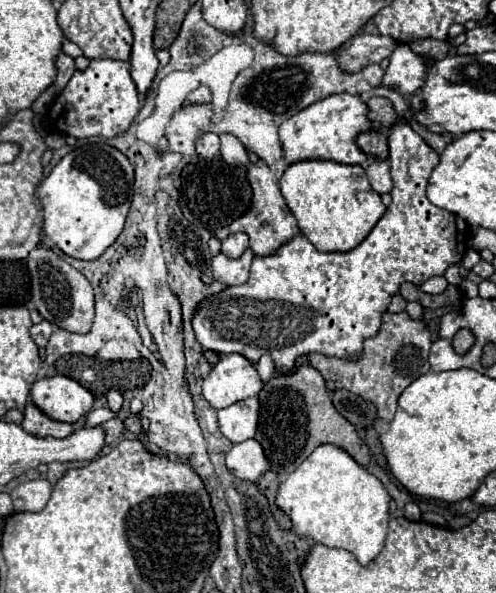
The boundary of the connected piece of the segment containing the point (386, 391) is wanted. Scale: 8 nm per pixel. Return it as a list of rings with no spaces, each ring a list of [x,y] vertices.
[[[385,312],[379,332],[363,342],[363,352],[357,360],[341,360],[335,356],[323,356],[323,354],[311,352],[309,364],[323,374],[329,392],[343,388],[353,394],[359,394],[367,402],[377,406],[377,416],[381,420],[389,422],[393,420],[393,414],[397,410],[399,394],[415,378],[429,372],[431,368],[427,360],[429,348],[431,348],[431,336],[423,320],[411,318],[407,312],[399,312],[399,314]]]

